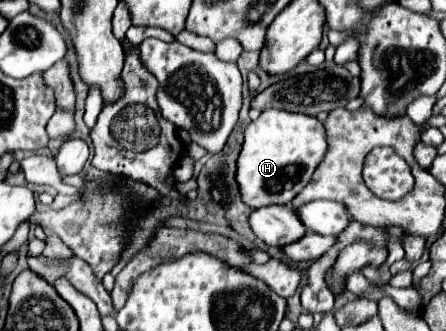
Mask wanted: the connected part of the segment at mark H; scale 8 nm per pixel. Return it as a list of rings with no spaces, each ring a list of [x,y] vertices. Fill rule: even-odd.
[[[266,109],[244,133],[244,147],[238,157],[238,185],[246,205],[258,209],[266,205],[290,203],[310,181],[328,151],[324,123],[302,113]]]

